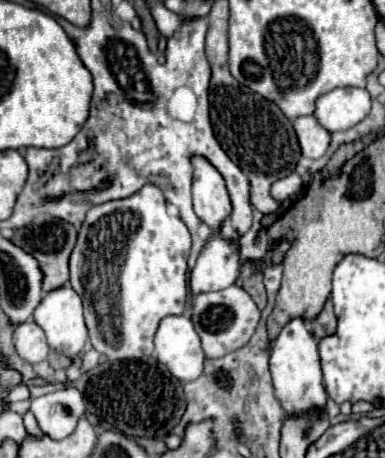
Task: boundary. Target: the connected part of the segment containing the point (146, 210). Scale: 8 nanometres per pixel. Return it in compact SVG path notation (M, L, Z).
M144 185L138 193L120 201L108 201L108 207L132 211L132 219L140 223L132 231L132 239L128 239L128 255L124 255L124 267L120 267L120 315L124 315L124 331L156 331L160 319L184 313L190 231L180 217L168 215L166 205L164 193L156 185Z

